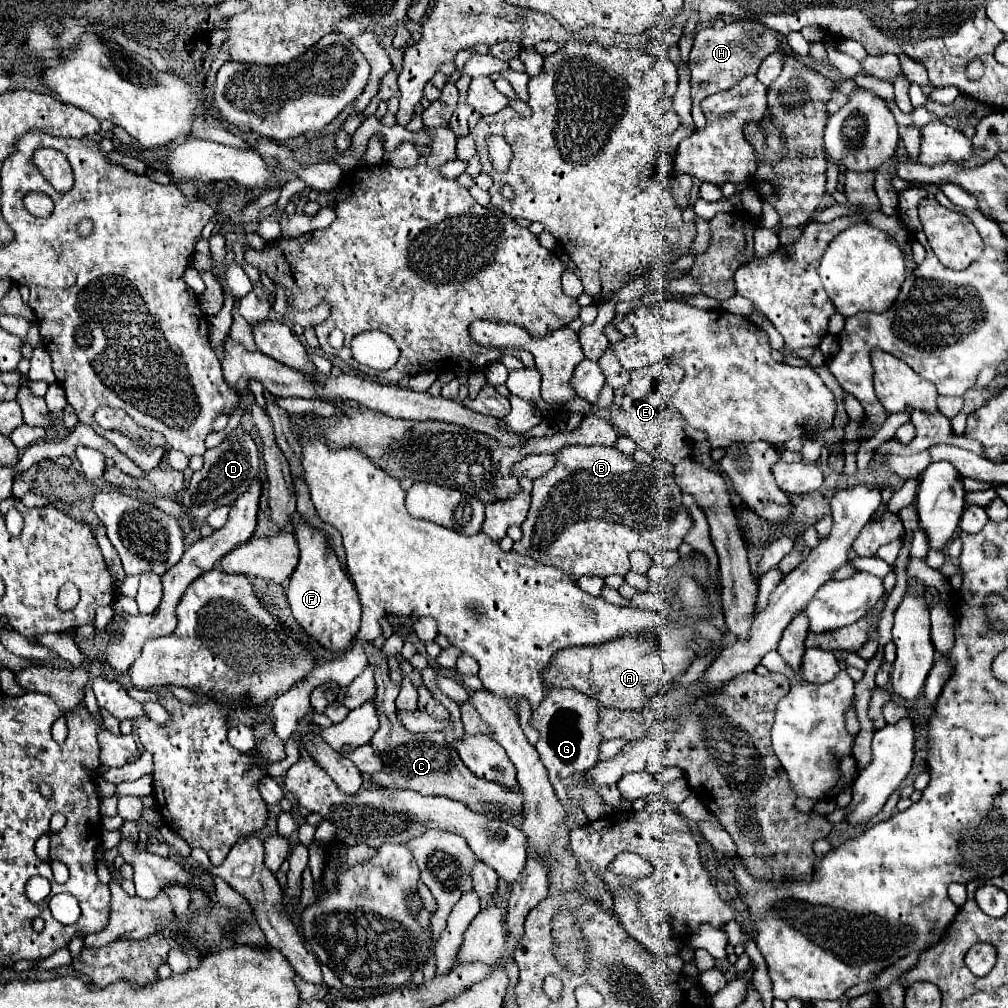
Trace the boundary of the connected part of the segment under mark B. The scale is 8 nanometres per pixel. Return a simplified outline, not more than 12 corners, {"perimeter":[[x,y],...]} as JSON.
{"perimeter":[[565,446],[513,544],[581,576],[629,572],[691,528],[673,476]]}

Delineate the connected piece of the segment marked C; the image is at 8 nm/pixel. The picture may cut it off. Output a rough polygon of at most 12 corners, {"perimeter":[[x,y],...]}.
{"perimeter":[[375,670],[381,788],[441,794],[521,828],[523,792],[477,778],[443,732],[395,716],[399,684]]}

